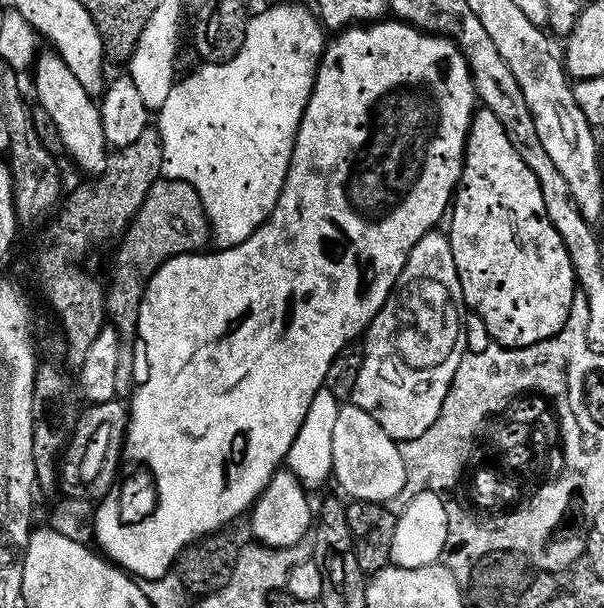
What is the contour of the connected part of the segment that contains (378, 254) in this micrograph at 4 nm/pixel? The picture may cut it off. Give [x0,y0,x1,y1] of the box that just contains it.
[93,19,477,581]

